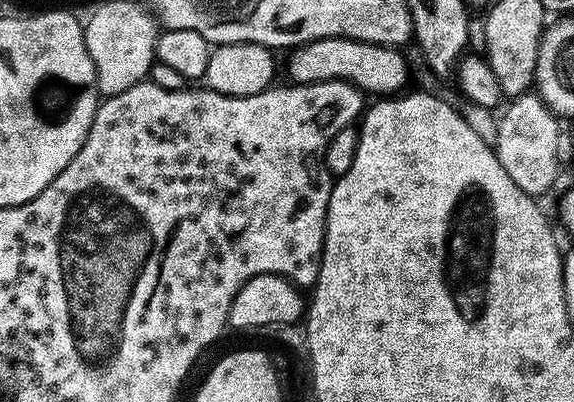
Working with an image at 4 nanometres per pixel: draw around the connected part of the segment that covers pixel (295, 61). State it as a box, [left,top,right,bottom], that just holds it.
[288,39,408,97]

